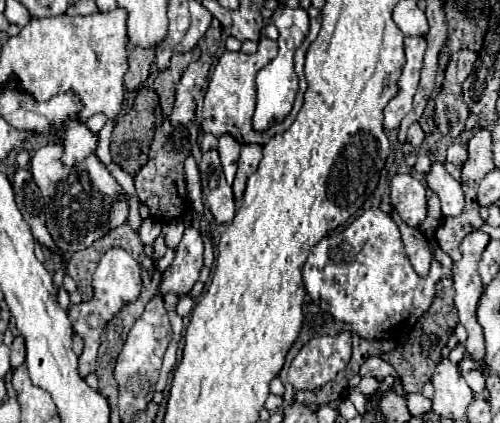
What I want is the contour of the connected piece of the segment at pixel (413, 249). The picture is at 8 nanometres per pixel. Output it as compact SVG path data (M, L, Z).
M393 210L391 212L391 218L395 220L395 224L399 226L401 230L401 236L403 236L403 244L405 244L405 252L415 268L415 272L419 276L427 276L429 274L429 264L431 264L431 248L429 248L429 242L427 238L417 230L417 228L411 228L407 226L399 214Z

